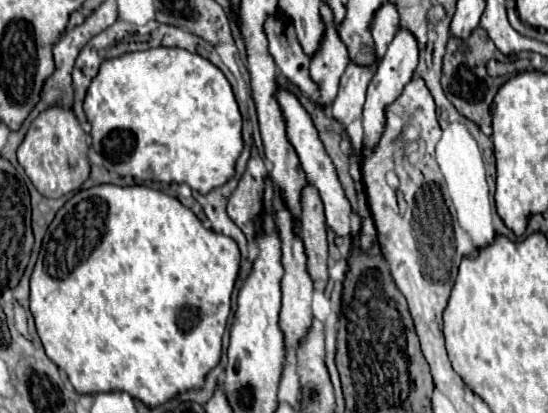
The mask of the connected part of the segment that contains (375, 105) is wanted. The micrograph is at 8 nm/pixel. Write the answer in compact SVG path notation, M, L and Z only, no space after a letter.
M400 27L394 41L388 45L388 51L382 57L376 75L372 77L372 81L368 85L368 95L366 95L366 103L364 103L364 145L366 147L374 147L378 143L378 133L382 133L384 107L390 101L394 101L398 97L398 93L402 91L402 87L412 79L416 65L418 65L418 41L408 29Z

